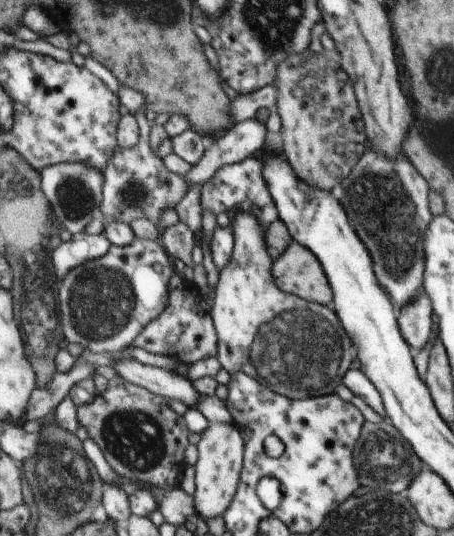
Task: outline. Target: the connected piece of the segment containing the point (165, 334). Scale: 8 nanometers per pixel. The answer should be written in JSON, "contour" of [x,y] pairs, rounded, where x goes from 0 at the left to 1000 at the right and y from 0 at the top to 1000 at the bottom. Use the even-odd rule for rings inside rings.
{"contour":[[[385,509],[374,521],[372,565],[350,593],[322,606],[322,612],[293,634],[291,647],[328,659],[396,668],[414,683],[438,670],[476,666],[480,629],[467,597],[467,560],[401,511]]]}

